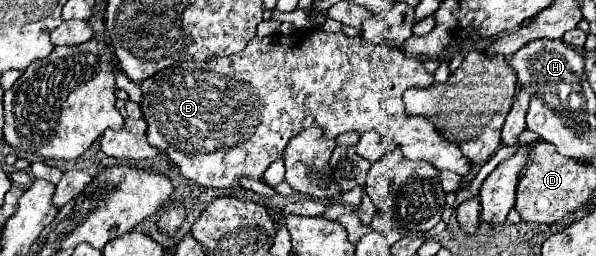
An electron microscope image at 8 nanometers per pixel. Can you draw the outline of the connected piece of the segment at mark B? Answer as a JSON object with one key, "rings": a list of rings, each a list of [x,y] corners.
{"rings":[[[315,27],[315,31],[301,29],[293,35],[255,35],[245,49],[235,55],[209,57],[207,61],[185,61],[163,69],[159,77],[157,73],[147,77],[139,83],[139,87],[143,91],[141,111],[147,121],[147,143],[157,147],[161,153],[167,153],[169,161],[181,169],[181,175],[201,187],[241,189],[241,177],[261,181],[265,169],[273,161],[281,159],[289,139],[307,127],[319,127],[323,129],[323,135],[331,139],[345,131],[361,135],[375,129],[381,135],[393,137],[407,159],[423,159],[437,169],[467,175],[471,163],[461,155],[459,147],[441,137],[425,117],[405,113],[405,89],[427,89],[431,83],[433,75],[423,69],[417,57],[409,57],[399,49],[389,49],[383,55],[377,53],[375,45],[363,43],[361,37],[345,37],[341,31],[329,33]]]}

